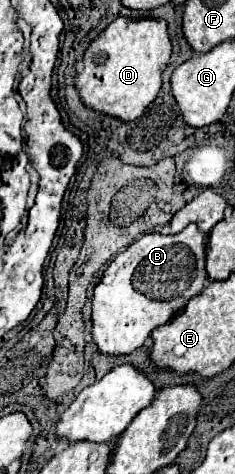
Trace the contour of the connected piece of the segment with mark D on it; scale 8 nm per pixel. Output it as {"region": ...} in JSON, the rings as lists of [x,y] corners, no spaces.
{"region":[[[114,19],[86,49],[84,71],[76,75],[76,87],[86,107],[132,121],[156,99],[162,89],[162,73],[172,55],[168,23],[164,19]]]}

